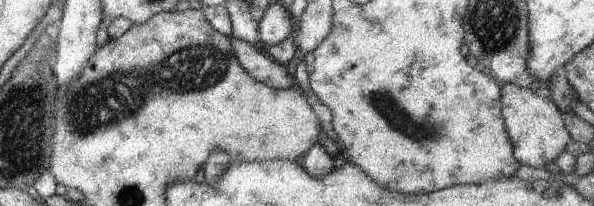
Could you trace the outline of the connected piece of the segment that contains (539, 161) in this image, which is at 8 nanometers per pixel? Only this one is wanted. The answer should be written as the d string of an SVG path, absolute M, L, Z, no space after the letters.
M501 84L500 92L504 126L511 140L515 159L521 166L530 168L545 168L549 161L556 161L572 140L563 123L560 109L546 93L523 89L515 84Z

